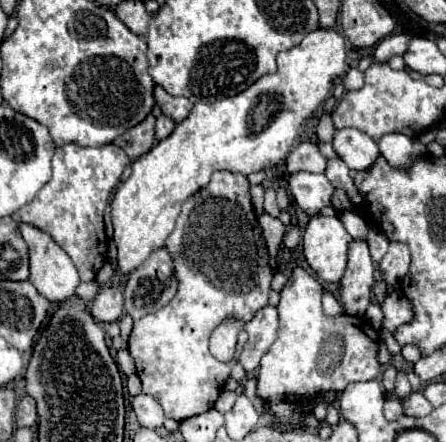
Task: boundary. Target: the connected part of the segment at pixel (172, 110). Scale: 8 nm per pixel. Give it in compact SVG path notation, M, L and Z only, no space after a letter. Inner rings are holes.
M155 86L155 92L153 94L155 94L155 102L163 110L163 114L165 116L171 116L177 122L185 120L187 114L191 112L191 108L193 108L193 104L187 98L183 98L183 96L171 96L161 86Z

